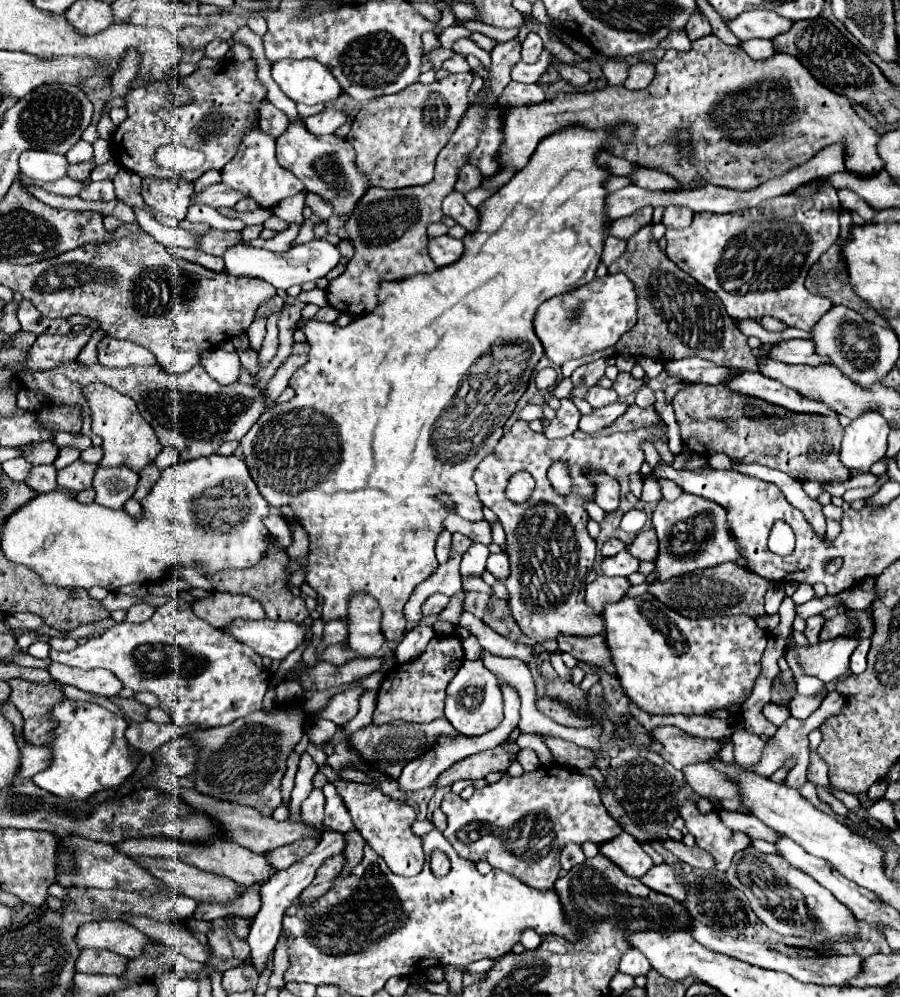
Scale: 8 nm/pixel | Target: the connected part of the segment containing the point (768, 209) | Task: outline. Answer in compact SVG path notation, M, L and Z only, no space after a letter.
M820 187L812 199L800 199L796 193L790 193L786 197L774 197L760 207L742 209L734 213L694 213L694 221L686 229L668 229L666 239L666 255L676 263L682 271L692 275L700 285L714 291L718 299L724 303L726 313L732 319L748 319L748 317L776 317L784 321L788 327L798 327L802 331L812 331L814 323L820 321L822 315L826 315L832 307L830 299L812 295L804 287L804 279L810 271L810 267L818 261L818 257L838 241L840 225L840 201L834 187Z

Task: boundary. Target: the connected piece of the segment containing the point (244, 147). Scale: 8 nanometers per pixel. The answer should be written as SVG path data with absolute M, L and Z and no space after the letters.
M254 125L252 131L246 133L244 143L238 149L238 155L222 169L222 183L242 191L246 197L256 199L266 209L272 209L282 199L300 193L304 189L304 183L300 183L300 179L292 175L288 169L278 165L274 149L276 141L270 135L266 135L258 125Z

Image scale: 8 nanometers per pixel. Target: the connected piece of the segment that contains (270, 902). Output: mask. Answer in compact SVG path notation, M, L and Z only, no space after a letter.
M326 831L322 835L322 841L312 849L312 853L308 853L304 859L300 859L300 863L294 863L292 867L284 869L284 871L278 871L262 889L262 909L258 911L254 923L252 923L252 929L250 929L250 935L248 935L248 945L252 947L252 959L254 959L254 965L256 969L264 969L266 967L266 961L270 959L270 953L274 951L276 947L276 941L280 937L280 929L282 929L282 917L286 913L286 909L294 903L294 899L312 883L312 879L316 877L316 871L320 869L320 863L324 863L324 859L330 859L332 855L338 855L342 853L344 849L344 835L342 833L336 833L336 831Z

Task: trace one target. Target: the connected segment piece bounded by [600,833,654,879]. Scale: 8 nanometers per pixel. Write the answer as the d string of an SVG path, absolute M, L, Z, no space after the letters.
M622 833L616 839L604 843L600 847L600 853L606 855L620 869L624 869L626 875L636 877L636 879L642 879L652 869L652 865L654 865L652 857L628 833Z

